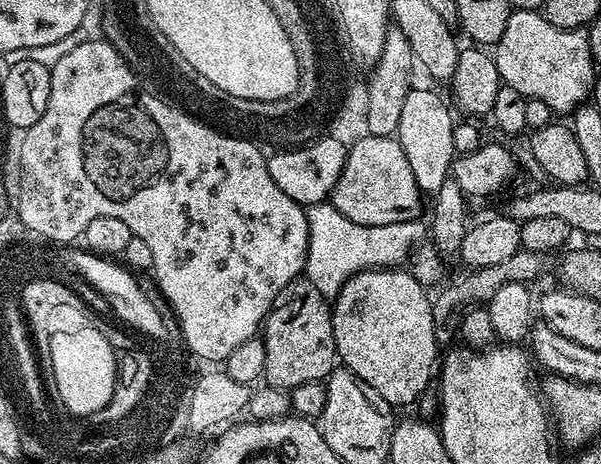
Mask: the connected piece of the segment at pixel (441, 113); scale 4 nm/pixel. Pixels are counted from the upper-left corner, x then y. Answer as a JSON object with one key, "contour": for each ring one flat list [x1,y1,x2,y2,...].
{"contour":[[413,88,405,96,405,105,401,108,401,124,397,131,397,139,409,160,410,171,422,193,434,196,449,180,451,164,457,155,453,148,453,128,456,119,451,118,452,107,442,102,431,90]]}

